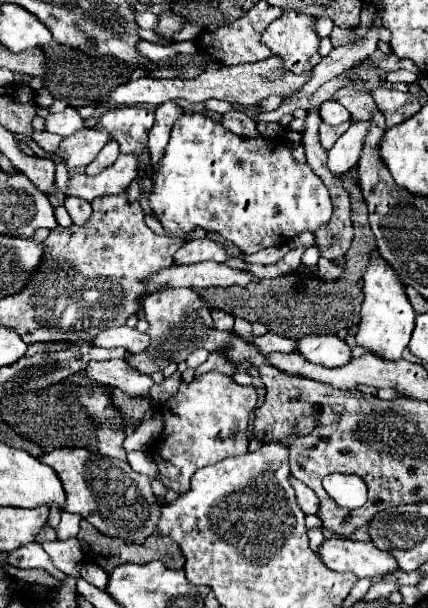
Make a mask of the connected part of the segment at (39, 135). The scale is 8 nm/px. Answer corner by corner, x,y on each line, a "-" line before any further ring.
33,132
35,134
35,142
47,152
47,154
57,154
59,150
61,150
61,142
63,142
63,138
61,136
57,136
57,134
49,134
49,132

